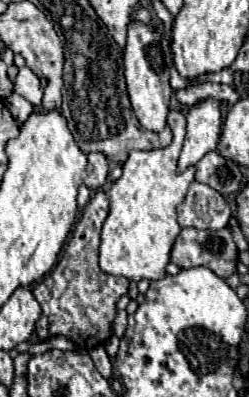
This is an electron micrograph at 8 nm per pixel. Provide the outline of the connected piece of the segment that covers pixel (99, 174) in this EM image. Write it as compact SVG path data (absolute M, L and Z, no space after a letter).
M89 153L89 165L87 165L85 185L91 191L97 191L105 183L109 167L111 167L111 163L109 163L109 159L103 153Z

